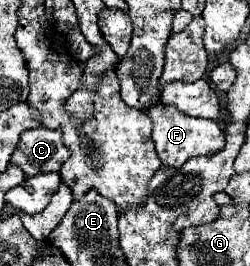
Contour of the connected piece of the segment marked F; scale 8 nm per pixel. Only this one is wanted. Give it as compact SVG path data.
M157 103L155 107L151 107L147 111L147 115L153 121L153 141L155 141L155 149L157 149L157 155L163 165L181 167L191 157L215 153L221 147L225 147L225 135L215 121L189 117L189 115L177 111L177 107L169 107L165 103Z

